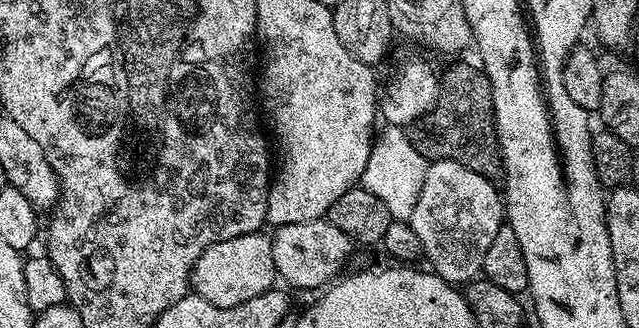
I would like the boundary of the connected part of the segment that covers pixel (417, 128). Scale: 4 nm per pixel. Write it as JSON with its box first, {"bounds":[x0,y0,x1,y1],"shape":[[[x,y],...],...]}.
{"bounds":[409,63,503,181],"shape":[[[454,63],[446,72],[441,72],[438,84],[438,99],[426,115],[422,115],[409,128],[412,149],[420,153],[428,161],[456,161],[456,165],[464,165],[464,169],[472,169],[472,173],[480,173],[480,177],[491,181],[503,178],[502,150],[498,147],[498,136],[494,134],[494,106],[492,105],[492,85],[485,74],[466,63]]]}

